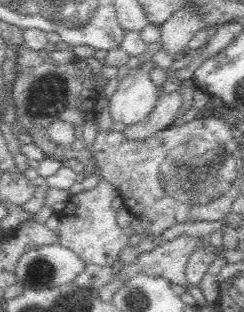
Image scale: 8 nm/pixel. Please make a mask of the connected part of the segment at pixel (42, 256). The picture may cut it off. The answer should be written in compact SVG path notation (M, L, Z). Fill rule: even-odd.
M52 244L26 252L16 266L16 279L24 289L57 287L74 282L85 268L68 248Z

